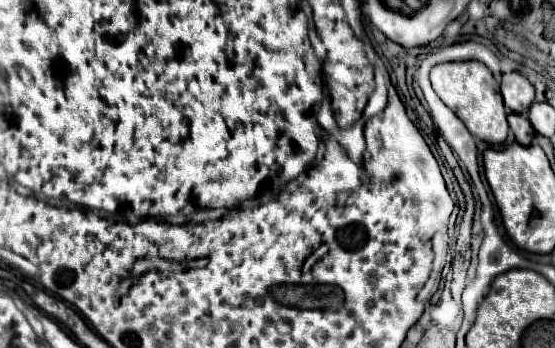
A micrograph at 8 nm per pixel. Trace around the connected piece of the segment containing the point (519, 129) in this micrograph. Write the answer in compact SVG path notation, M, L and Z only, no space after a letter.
M509 113L509 115L507 115L507 121L509 121L509 127L511 127L515 139L517 139L521 145L531 145L533 137L535 137L535 129L533 129L531 123L527 121L527 117L517 115L517 113Z

